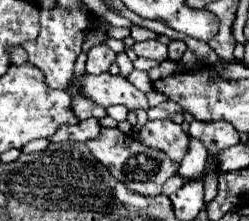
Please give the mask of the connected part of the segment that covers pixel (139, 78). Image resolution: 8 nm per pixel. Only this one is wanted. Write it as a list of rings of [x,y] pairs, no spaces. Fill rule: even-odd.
[[[134,69],[132,73],[130,73],[127,79],[140,91],[145,94],[150,92],[153,89],[153,84],[147,74],[146,71],[140,71]]]

